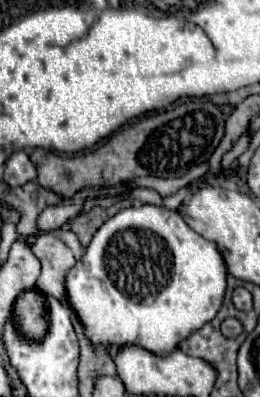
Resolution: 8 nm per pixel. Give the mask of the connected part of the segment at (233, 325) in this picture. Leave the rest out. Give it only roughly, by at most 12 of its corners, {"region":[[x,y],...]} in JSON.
{"region":[[236,318],[222,324],[226,338],[236,338],[242,332],[242,324]]}

